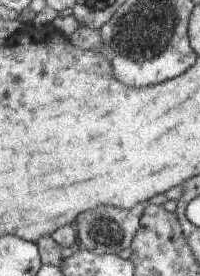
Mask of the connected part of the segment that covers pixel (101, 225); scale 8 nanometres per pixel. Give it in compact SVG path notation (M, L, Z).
M163 194L150 198L145 203L140 203L133 209L118 209L116 207L100 206L94 212L84 212L75 222L79 234L79 244L98 255L120 254L126 248L131 248L136 235L141 227L141 220L149 204L162 205L167 201Z

